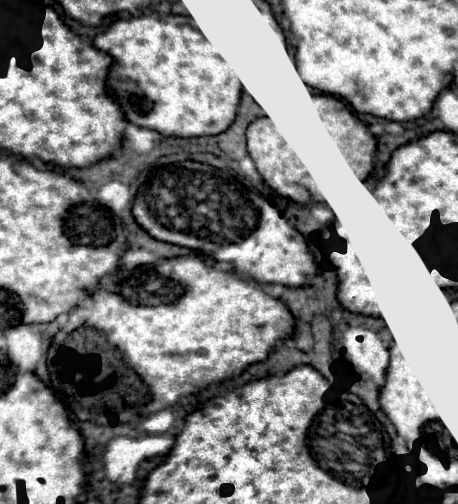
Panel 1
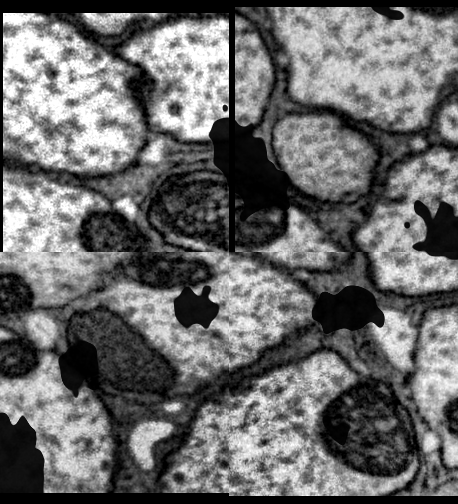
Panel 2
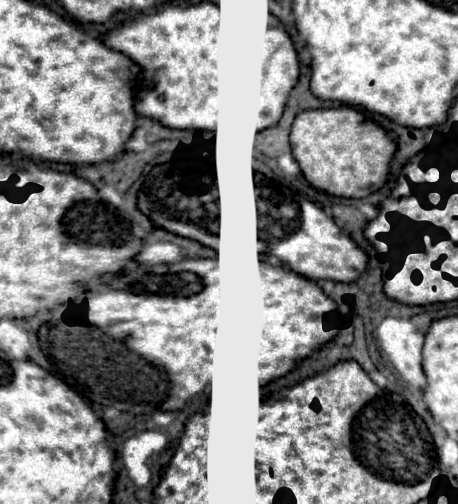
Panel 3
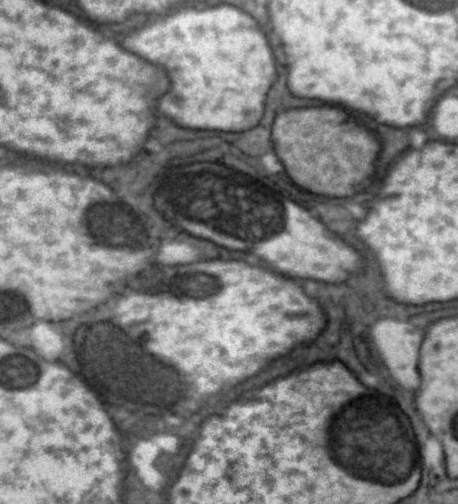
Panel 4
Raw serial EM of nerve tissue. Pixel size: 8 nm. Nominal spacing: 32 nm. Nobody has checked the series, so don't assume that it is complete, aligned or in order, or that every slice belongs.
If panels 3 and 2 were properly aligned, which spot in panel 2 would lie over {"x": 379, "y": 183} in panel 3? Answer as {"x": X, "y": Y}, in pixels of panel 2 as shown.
{"x": 368, "y": 188}

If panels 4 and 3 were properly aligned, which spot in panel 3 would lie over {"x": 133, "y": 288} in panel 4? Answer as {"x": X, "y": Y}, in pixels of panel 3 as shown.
{"x": 113, "y": 287}

